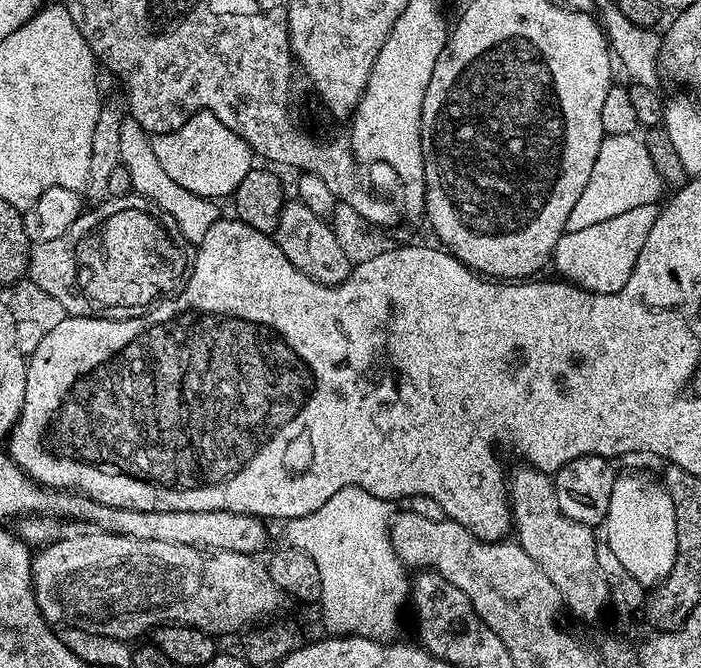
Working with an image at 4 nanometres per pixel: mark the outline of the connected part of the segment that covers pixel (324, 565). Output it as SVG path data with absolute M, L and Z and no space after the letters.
M343 488L330 498L330 502L318 506L312 514L287 521L287 543L314 558L318 566L318 578L322 578L322 590L318 607L324 615L324 632L333 636L361 636L371 640L388 642L400 628L400 611L405 611L406 597L410 592L410 576L401 564L390 542L388 525L394 515L389 501L378 498L361 488Z

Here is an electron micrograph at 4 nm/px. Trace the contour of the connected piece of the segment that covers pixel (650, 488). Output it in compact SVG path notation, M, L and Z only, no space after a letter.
M636 472L617 475L610 494L607 528L606 543L614 550L614 558L626 566L637 584L655 586L668 577L676 561L678 530L674 502L659 479L651 480Z

